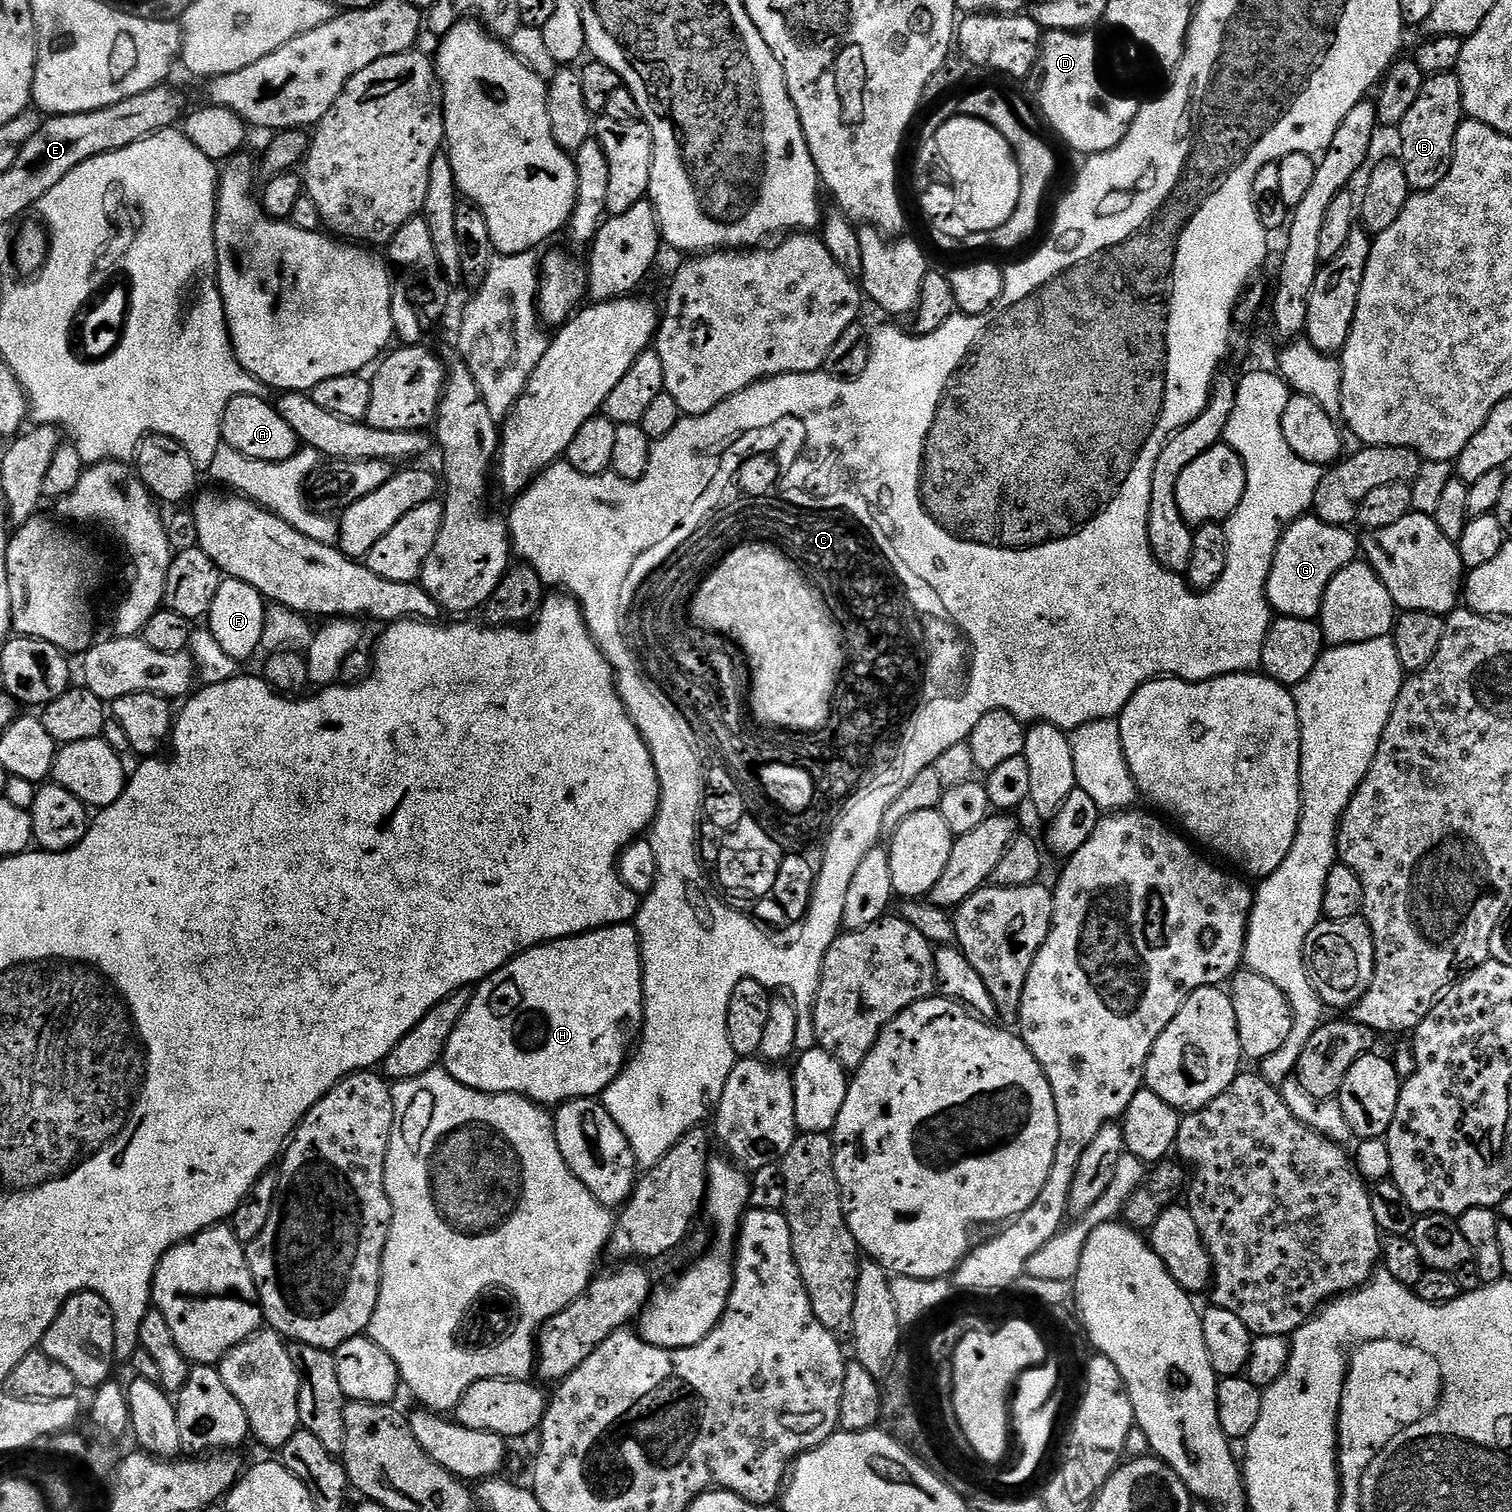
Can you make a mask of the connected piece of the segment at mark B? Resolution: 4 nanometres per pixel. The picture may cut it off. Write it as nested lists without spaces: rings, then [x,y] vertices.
[[[1443,72],[1440,76],[1429,76],[1422,86],[1422,94],[1406,118],[1398,125],[1400,153],[1398,159],[1406,170],[1406,182],[1413,193],[1429,192],[1446,178],[1454,154],[1454,142],[1465,119],[1462,90],[1459,76]]]

